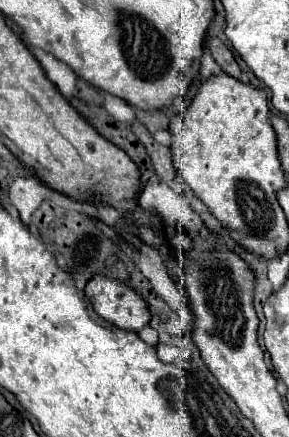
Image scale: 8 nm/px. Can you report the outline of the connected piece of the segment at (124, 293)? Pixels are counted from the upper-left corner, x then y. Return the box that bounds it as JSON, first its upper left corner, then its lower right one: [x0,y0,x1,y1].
[84,276,150,332]

